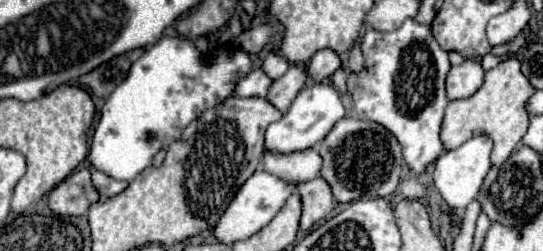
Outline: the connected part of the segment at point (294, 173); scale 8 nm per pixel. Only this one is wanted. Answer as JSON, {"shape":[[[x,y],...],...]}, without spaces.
{"shape":[[[306,148],[290,154],[276,154],[266,150],[262,162],[266,172],[278,174],[280,178],[286,178],[288,182],[296,182],[296,184],[316,178],[318,170],[322,168],[322,158],[314,148]]]}

